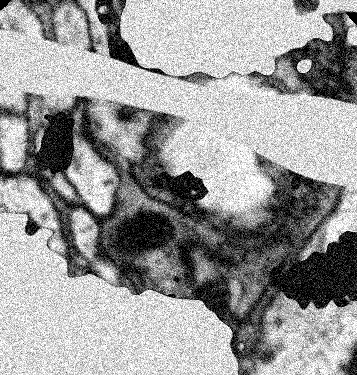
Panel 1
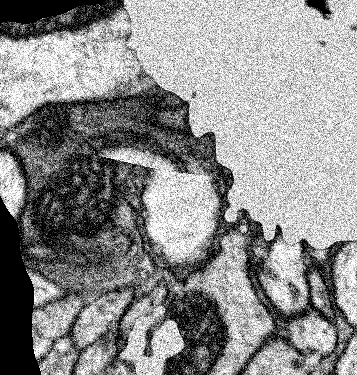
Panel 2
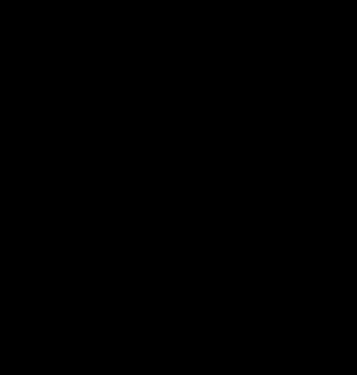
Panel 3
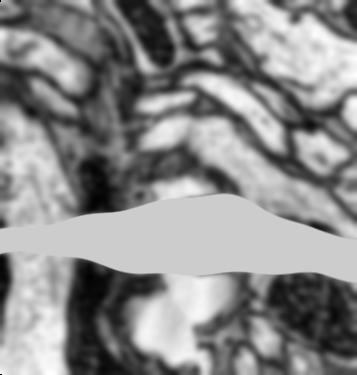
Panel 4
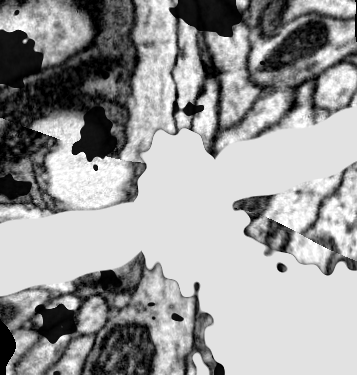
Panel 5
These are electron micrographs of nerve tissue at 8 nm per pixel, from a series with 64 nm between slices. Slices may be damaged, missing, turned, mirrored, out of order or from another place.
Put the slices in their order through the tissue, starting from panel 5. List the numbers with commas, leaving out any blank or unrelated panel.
5, 4, 2, 1

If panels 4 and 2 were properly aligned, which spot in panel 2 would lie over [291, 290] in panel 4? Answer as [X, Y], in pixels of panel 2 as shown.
[195, 310]

